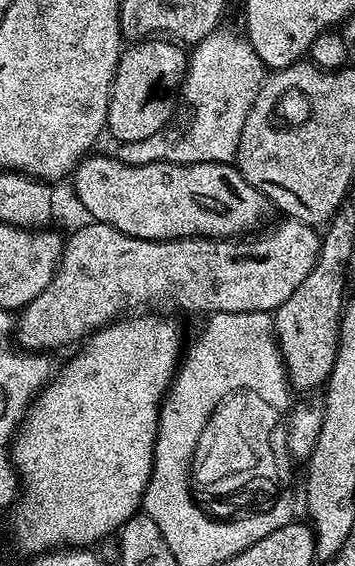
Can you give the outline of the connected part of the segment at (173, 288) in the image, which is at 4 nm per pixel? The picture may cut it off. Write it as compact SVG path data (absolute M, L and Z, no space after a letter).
M298 219L281 220L281 224L274 229L247 236L239 239L169 239L168 241L148 241L140 237L128 237L128 233L120 233L120 229L112 229L112 225L86 221L79 231L74 231L65 240L62 249L62 259L58 263L56 273L52 281L48 281L48 289L36 297L27 307L23 307L16 319L16 343L19 348L35 353L52 353L56 347L66 347L69 343L78 345L87 337L99 331L101 327L107 327L119 317L129 316L131 313L174 313L170 311L206 311L205 313L232 312L274 312L287 299L292 297L297 286L311 273L319 255L321 234L309 223L300 222Z

